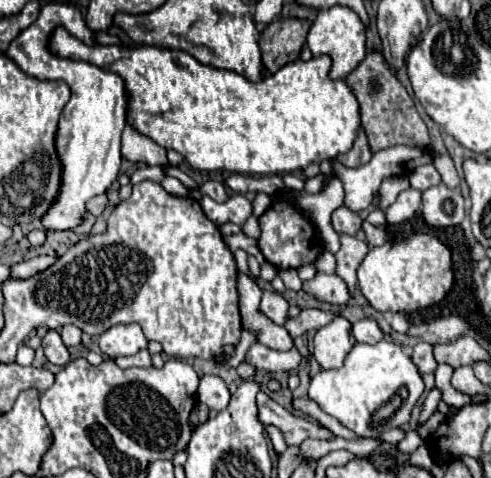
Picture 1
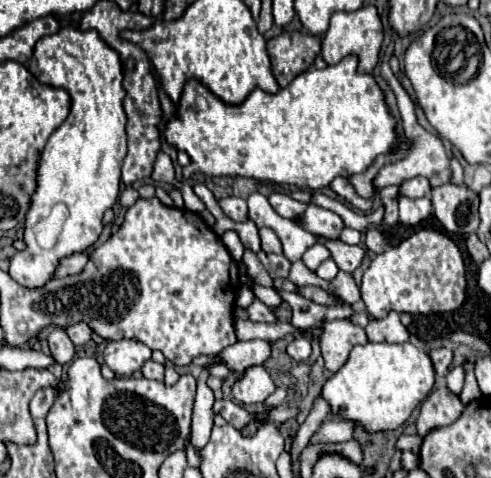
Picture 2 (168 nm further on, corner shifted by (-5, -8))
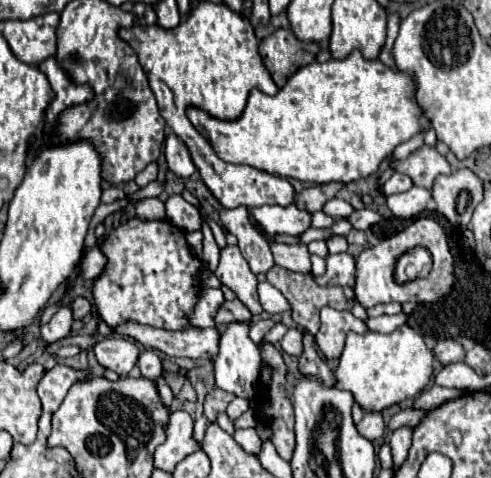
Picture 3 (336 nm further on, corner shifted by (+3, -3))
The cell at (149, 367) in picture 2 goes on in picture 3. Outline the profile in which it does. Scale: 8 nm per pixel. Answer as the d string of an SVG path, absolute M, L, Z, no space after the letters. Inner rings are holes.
M142 351L138 357L138 367L146 379L158 379L162 375L162 361L154 351Z

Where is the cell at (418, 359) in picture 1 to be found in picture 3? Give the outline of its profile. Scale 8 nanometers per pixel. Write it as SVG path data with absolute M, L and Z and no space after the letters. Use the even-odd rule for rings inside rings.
M442 339L434 345L432 353L434 353L434 359L438 359L442 365L448 365L448 363L454 363L454 361L462 361L466 351L458 341Z

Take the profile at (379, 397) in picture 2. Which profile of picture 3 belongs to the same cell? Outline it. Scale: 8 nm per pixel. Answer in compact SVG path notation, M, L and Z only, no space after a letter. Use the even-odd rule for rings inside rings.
M402 325L388 335L374 331L366 331L364 335L348 333L338 369L334 371L334 387L350 391L354 401L364 411L384 411L386 407L402 403L404 399L412 399L424 391L432 379L432 363L432 351L426 347L424 339L408 325Z

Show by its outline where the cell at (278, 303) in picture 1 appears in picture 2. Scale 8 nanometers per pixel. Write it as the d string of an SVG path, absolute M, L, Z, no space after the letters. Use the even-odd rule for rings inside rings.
M254 298L254 302L246 308L246 312L252 322L278 322L274 310L268 308L266 304L262 304L258 298Z

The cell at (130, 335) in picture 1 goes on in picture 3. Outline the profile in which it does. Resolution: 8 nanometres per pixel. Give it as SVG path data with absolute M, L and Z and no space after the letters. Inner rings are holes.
M112 335L94 345L96 359L102 367L116 371L120 377L128 375L136 365L140 355L136 343L132 339L124 339L122 335Z

